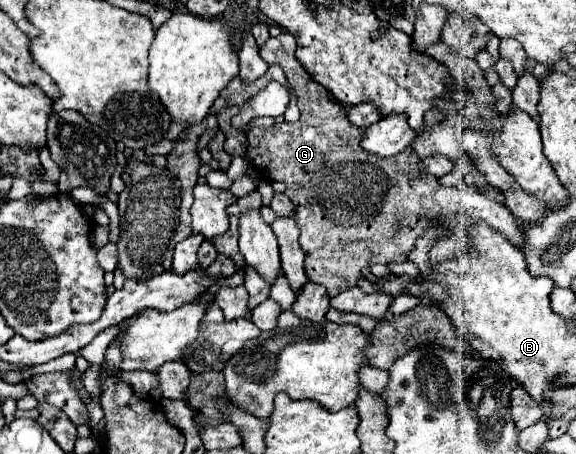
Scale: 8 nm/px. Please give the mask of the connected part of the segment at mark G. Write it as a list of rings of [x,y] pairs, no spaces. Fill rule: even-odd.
[[[282,31],[278,37],[270,37],[260,47],[260,57],[264,61],[278,63],[284,69],[290,87],[298,95],[300,119],[296,123],[286,123],[286,121],[274,123],[268,129],[250,129],[246,133],[248,137],[246,153],[264,179],[286,183],[284,193],[294,205],[294,219],[302,231],[300,247],[306,253],[304,269],[310,281],[324,285],[328,289],[328,295],[336,297],[344,289],[358,285],[358,281],[364,277],[362,269],[368,269],[374,263],[382,265],[404,263],[416,239],[430,225],[450,231],[456,227],[484,221],[488,223],[488,227],[502,233],[512,245],[518,247],[518,229],[522,229],[522,223],[510,213],[510,209],[506,209],[502,203],[488,199],[474,185],[460,185],[460,187],[438,185],[436,177],[422,175],[418,171],[420,159],[406,151],[384,159],[366,153],[360,147],[362,129],[350,125],[346,117],[346,107],[338,105],[338,101],[334,101],[332,95],[312,79],[312,75],[302,67],[302,63],[294,57],[294,53],[296,53],[296,39],[288,31]]]

